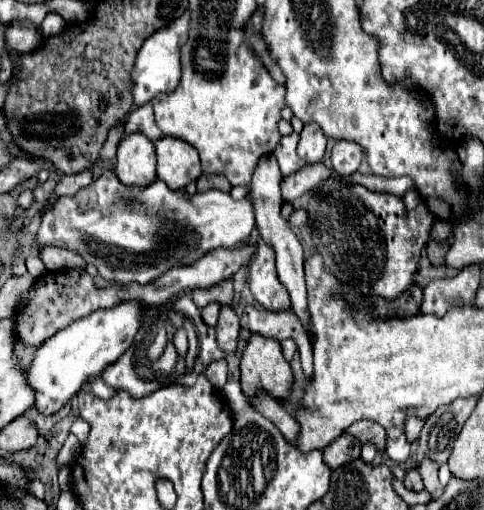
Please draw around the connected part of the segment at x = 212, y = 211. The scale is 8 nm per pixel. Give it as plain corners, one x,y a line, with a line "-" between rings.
104,170
102,176
98,176
90,186
82,188
72,198
60,198
54,208
42,216
42,224
38,228
34,244
38,250
50,244
74,250
84,256
86,262
92,262
104,280
114,280
126,286
130,282
150,284
174,264
192,264
194,260
198,260
198,256
204,256
214,248
242,248
252,228
254,208
246,198
232,200
232,196
222,190
208,190
204,194
196,192
194,196
190,196
186,190
170,190
166,184
162,184
162,180
156,180
146,188
128,188
116,178
114,172

